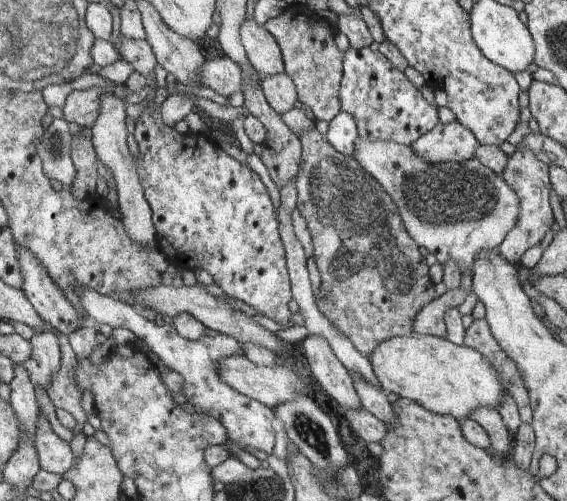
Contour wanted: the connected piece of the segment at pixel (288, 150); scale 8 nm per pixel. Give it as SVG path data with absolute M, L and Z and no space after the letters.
M243 74L241 92L243 93L244 105L247 106L247 110L266 126L268 136L265 142L263 142L264 149L260 158L268 168L269 174L277 188L281 189L291 179L295 178L298 173L302 161L302 144L299 137L284 123L283 116L278 115L269 106L267 100L265 100L262 86L258 85L258 82L248 77L247 74Z

